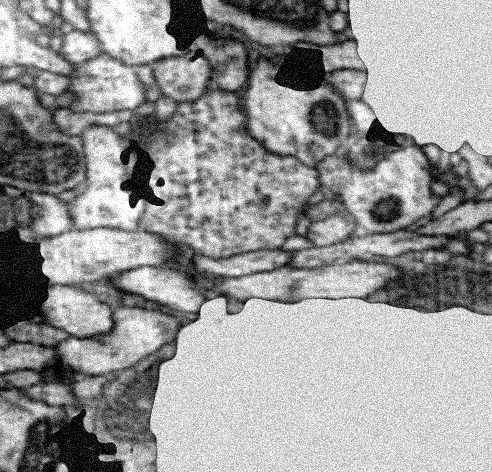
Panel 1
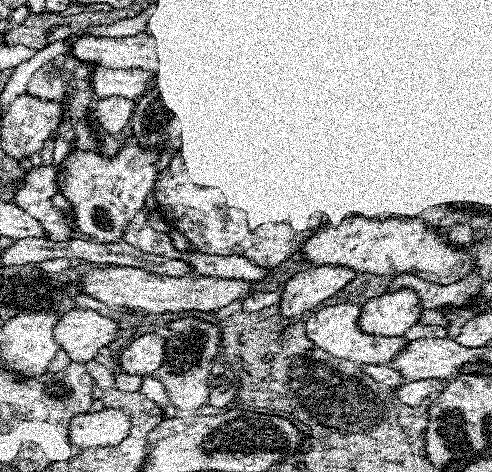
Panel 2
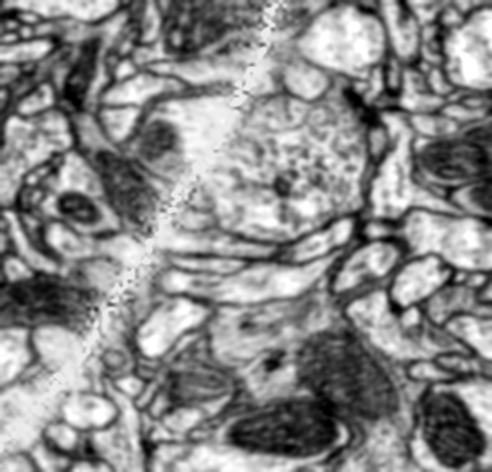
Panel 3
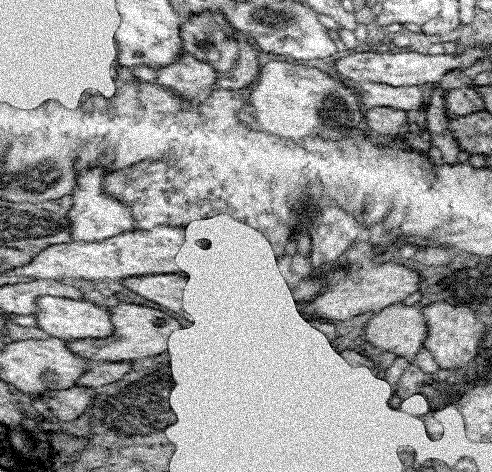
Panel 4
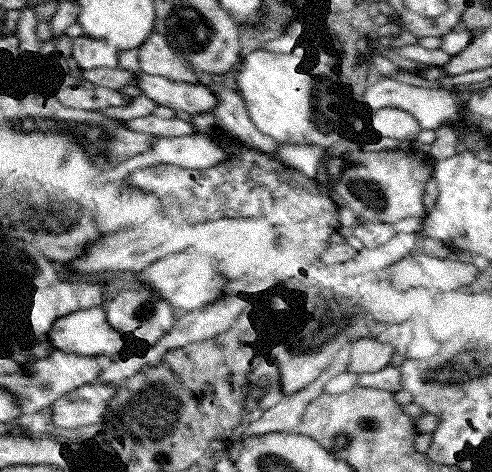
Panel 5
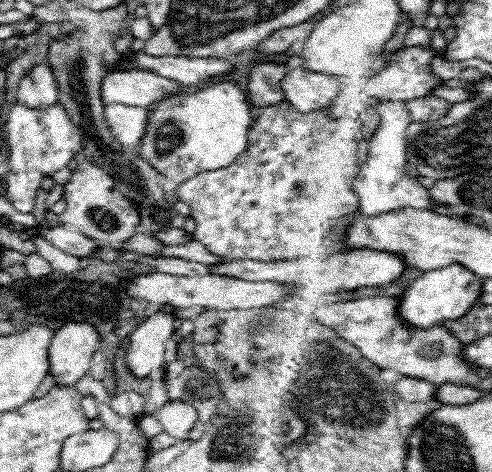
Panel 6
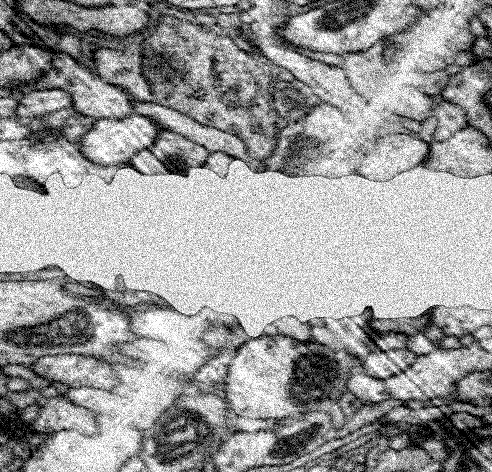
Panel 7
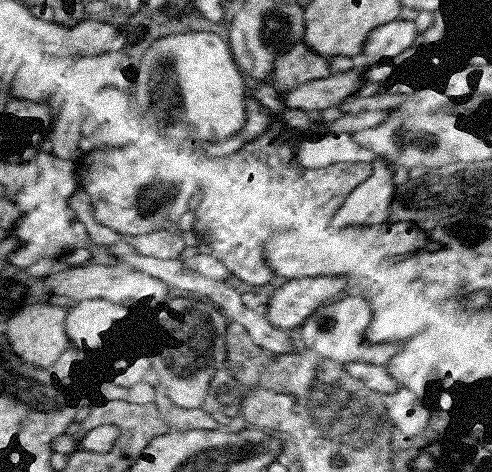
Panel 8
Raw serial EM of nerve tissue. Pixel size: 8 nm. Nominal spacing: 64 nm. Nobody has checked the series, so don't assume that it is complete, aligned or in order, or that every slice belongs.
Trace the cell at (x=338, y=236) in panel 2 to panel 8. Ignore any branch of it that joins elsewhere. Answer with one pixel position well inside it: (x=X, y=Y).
(x=304, y=254)

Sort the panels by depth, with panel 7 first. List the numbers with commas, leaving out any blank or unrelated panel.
7, 5, 8, 4, 2, 1, 6, 3

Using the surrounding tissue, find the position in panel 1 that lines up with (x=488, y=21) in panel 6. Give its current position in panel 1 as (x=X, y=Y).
(x=8, y=30)

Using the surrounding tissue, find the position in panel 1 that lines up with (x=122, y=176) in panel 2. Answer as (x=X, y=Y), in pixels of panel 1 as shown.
(x=353, y=171)

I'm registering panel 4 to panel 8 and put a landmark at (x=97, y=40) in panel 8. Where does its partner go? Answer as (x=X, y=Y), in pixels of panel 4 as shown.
(x=395, y=72)

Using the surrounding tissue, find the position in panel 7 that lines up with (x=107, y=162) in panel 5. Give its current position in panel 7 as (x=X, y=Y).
(x=84, y=304)

